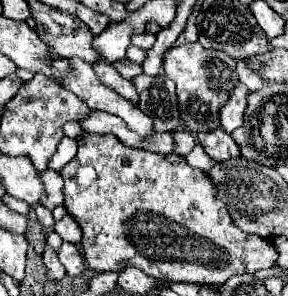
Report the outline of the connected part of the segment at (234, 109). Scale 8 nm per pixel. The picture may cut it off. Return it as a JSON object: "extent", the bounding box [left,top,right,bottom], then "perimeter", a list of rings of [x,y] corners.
{"extent":[221,84,249,134],"perimeter":[[[239,84],[231,92],[231,100],[227,100],[227,104],[221,108],[221,128],[225,132],[231,134],[235,128],[243,124],[245,110],[247,110],[247,96],[249,96],[249,90],[243,84]]]}

